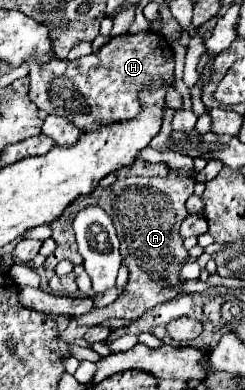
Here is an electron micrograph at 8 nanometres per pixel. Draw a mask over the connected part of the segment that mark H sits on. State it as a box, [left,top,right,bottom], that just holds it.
[28,31,182,133]

